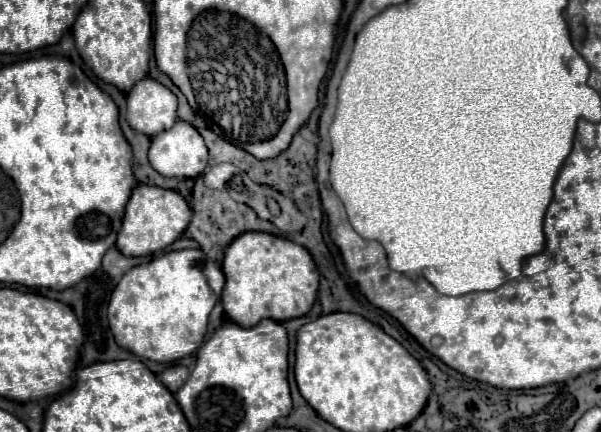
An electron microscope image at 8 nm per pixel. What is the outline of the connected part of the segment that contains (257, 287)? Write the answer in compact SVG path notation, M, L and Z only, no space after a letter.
M245 232L225 250L223 272L227 276L221 304L225 314L239 326L255 326L263 318L277 322L307 314L317 298L319 272L311 254L281 236L267 232Z

